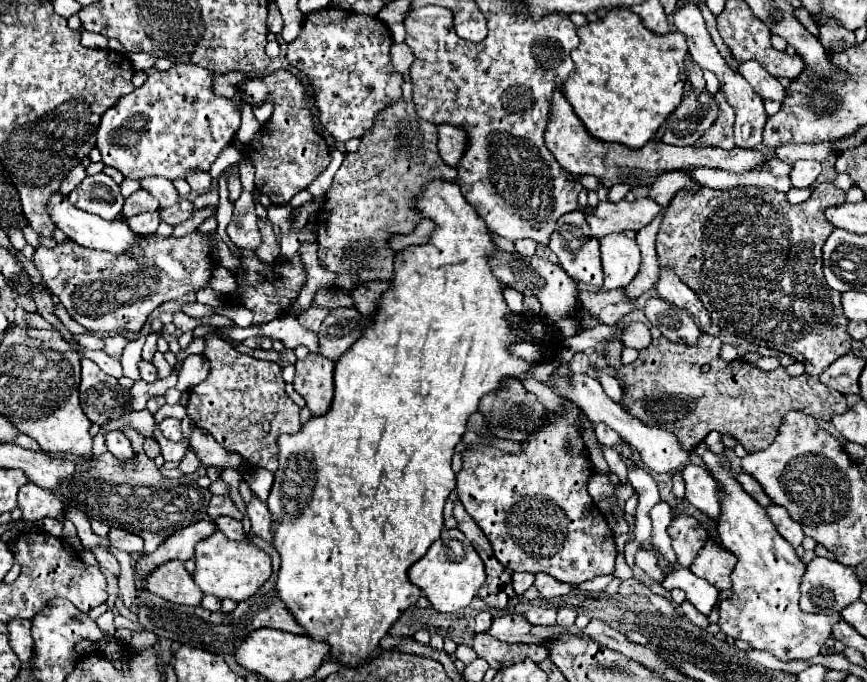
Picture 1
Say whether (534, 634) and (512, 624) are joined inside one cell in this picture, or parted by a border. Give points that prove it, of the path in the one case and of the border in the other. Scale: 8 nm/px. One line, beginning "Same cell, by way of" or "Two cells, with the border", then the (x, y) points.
Same cell, by way of (529, 638)

